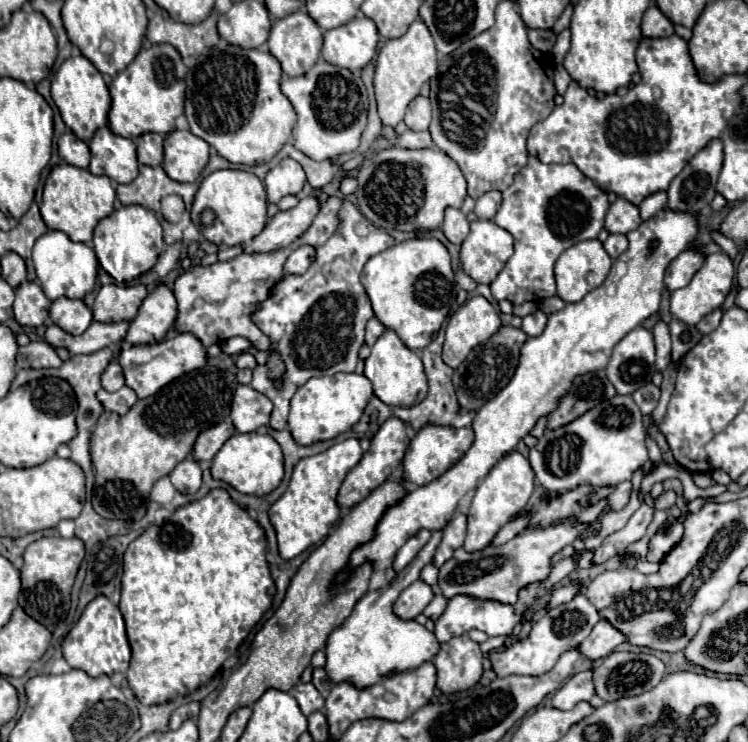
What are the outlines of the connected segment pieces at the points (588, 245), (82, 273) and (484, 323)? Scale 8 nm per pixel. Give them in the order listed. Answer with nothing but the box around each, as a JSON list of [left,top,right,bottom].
[[554,240,612,302],[32,230,98,300],[442,296,502,368]]

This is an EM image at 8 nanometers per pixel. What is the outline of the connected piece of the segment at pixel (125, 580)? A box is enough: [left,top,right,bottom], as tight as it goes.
[120,490,276,704]

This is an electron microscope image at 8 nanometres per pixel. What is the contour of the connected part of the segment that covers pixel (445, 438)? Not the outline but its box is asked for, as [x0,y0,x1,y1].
[402,424,474,486]

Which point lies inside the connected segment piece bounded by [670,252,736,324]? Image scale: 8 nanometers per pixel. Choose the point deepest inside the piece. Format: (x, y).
(711, 284)

